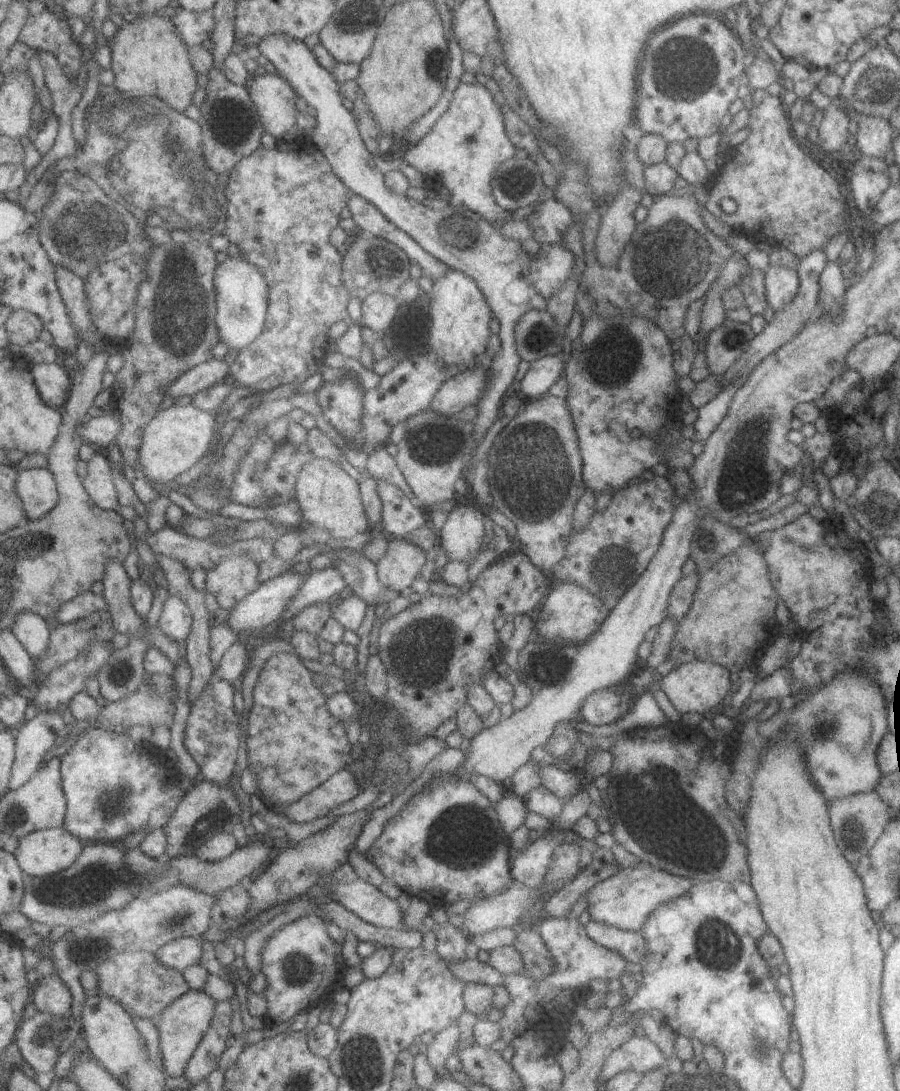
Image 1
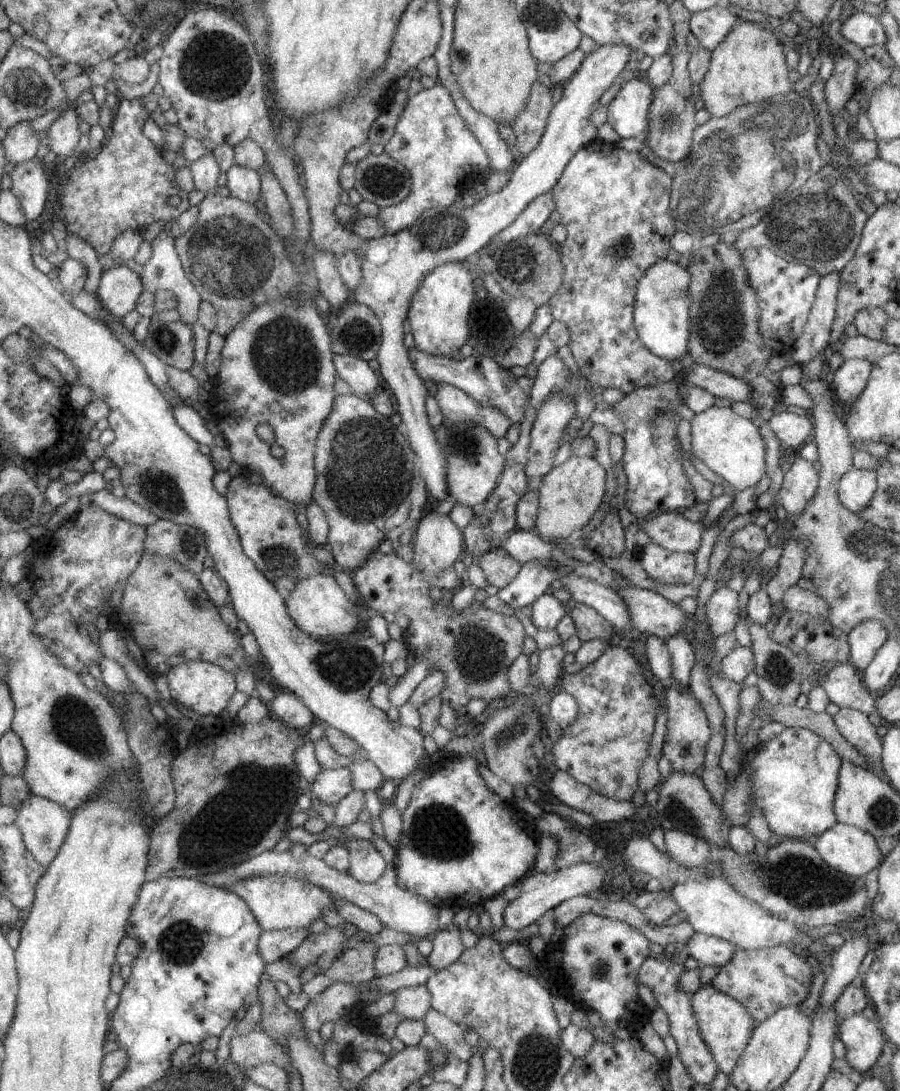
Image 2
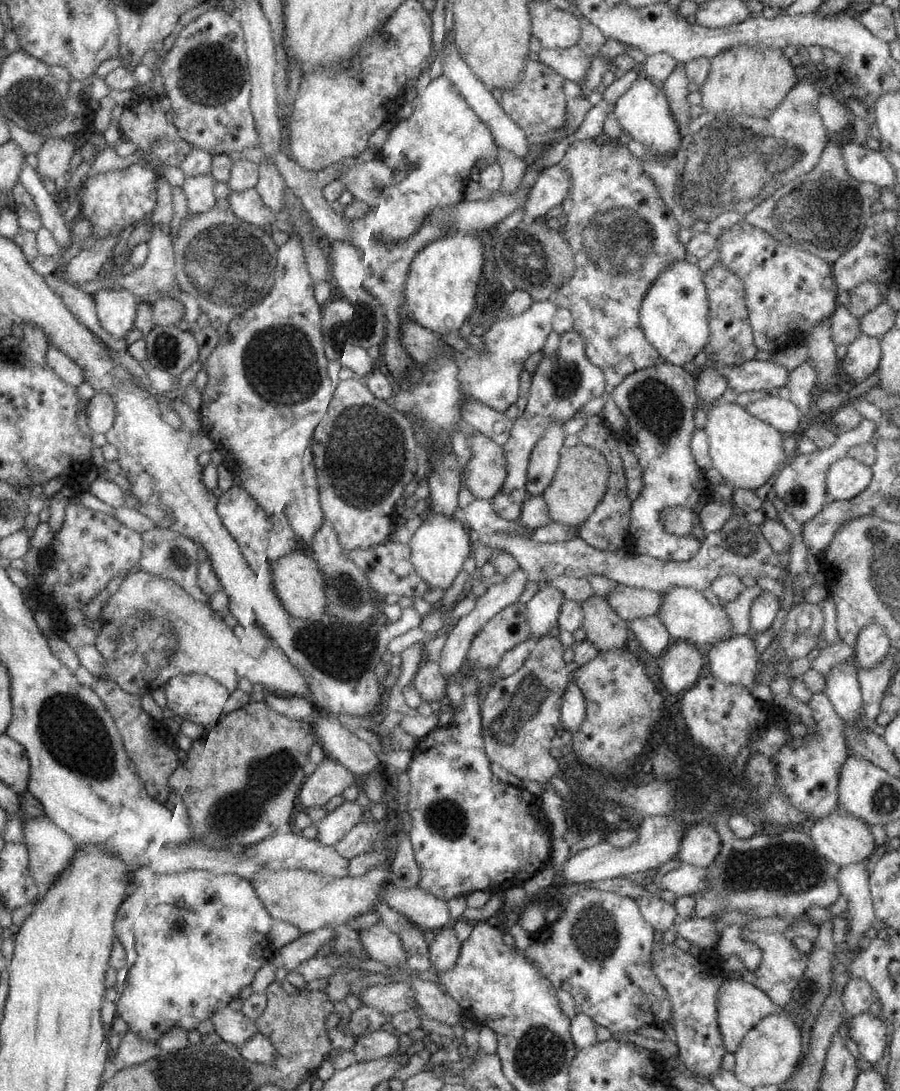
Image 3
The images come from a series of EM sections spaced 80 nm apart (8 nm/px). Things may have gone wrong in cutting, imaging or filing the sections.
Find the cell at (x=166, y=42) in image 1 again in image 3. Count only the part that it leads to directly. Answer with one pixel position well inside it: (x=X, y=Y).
(x=752, y=81)

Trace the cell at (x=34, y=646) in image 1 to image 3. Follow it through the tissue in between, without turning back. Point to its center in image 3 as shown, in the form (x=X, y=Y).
(x=872, y=644)

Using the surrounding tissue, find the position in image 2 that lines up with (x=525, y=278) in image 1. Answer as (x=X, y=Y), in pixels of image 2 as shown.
(x=374, y=278)

